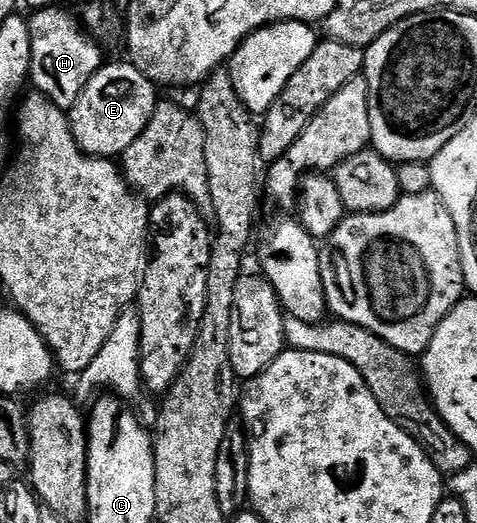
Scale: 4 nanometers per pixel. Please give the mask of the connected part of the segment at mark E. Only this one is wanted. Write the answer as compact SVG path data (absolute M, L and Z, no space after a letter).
M130 61L103 64L81 92L69 111L72 134L77 145L95 158L118 159L149 124L157 105L155 83Z

